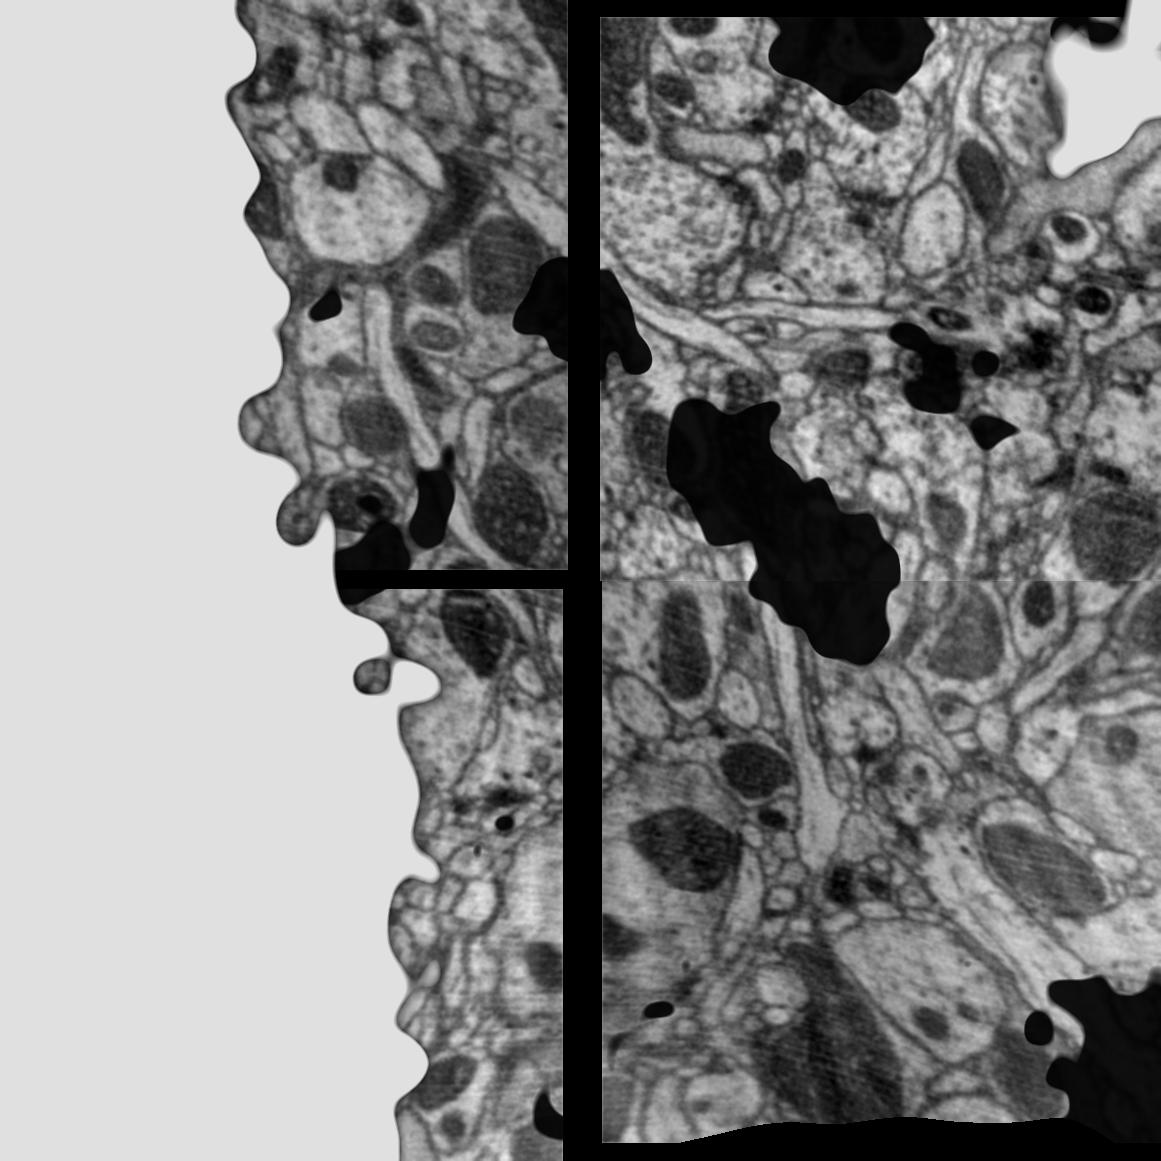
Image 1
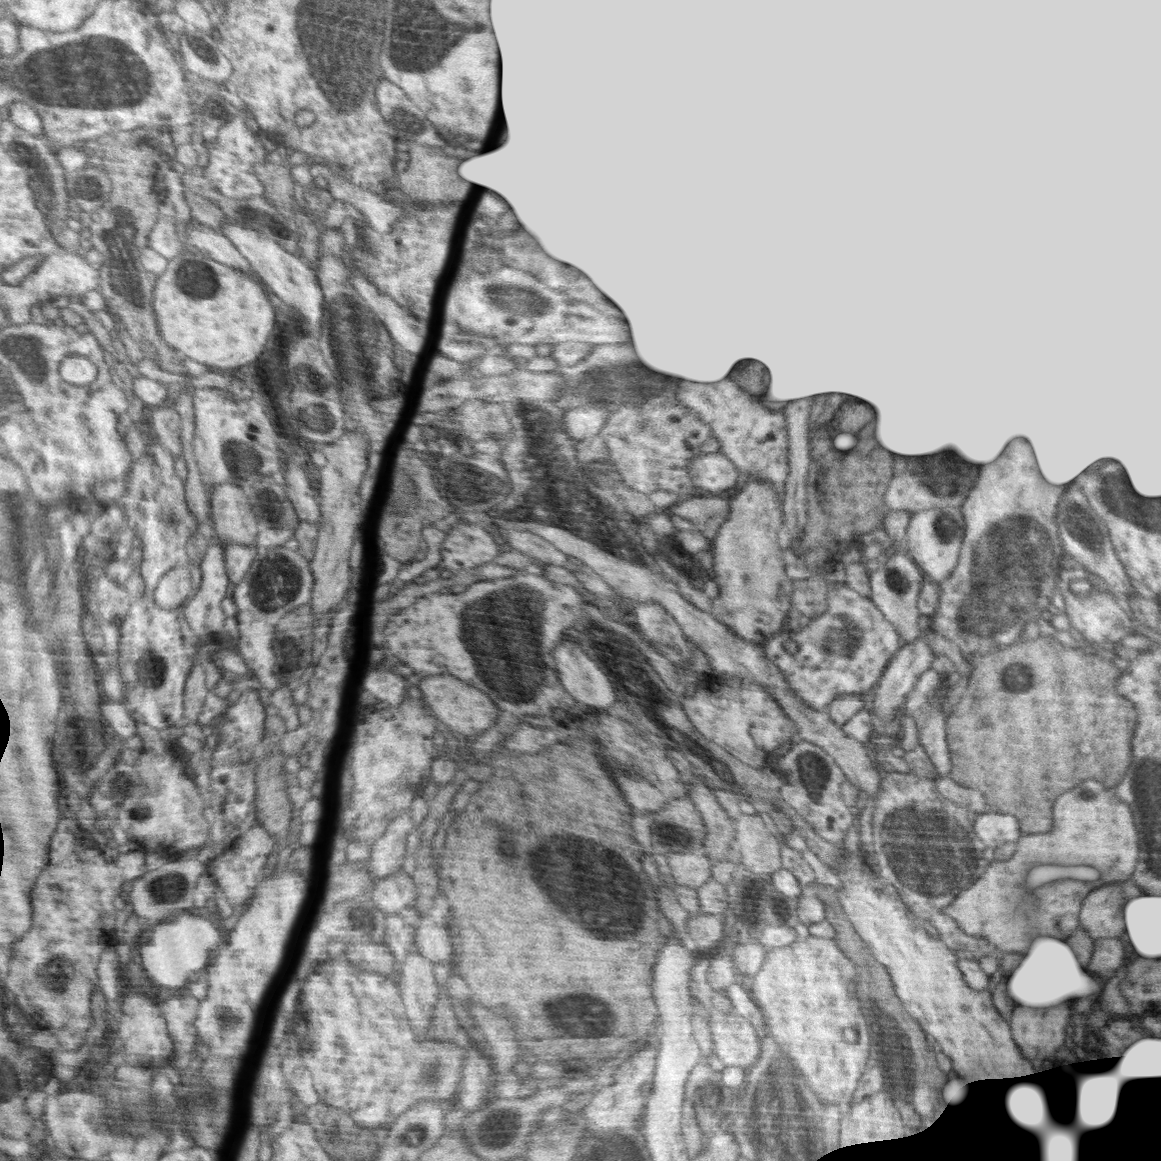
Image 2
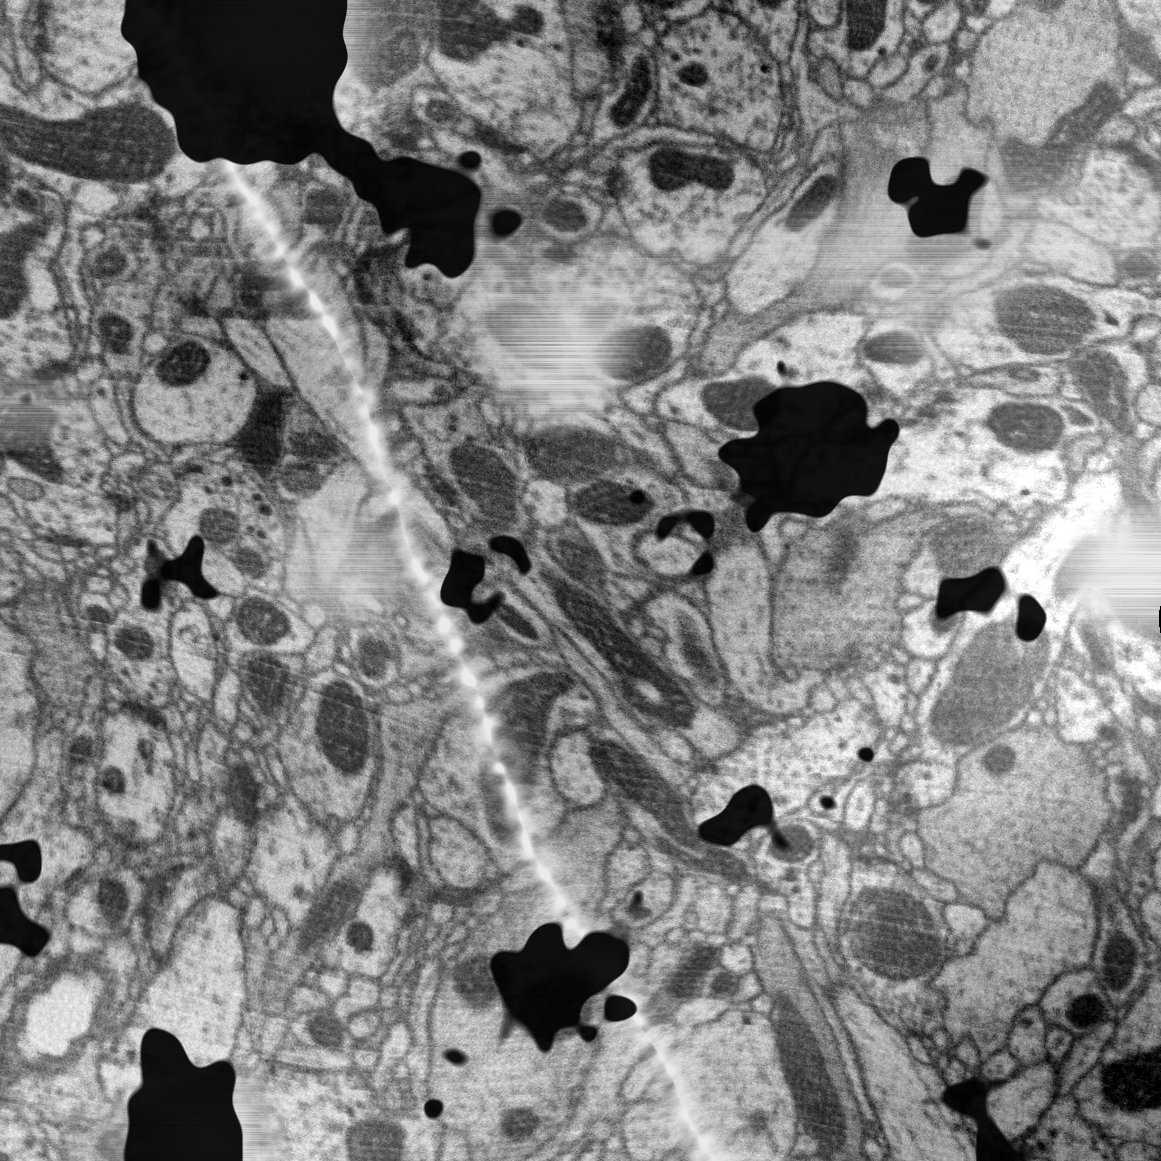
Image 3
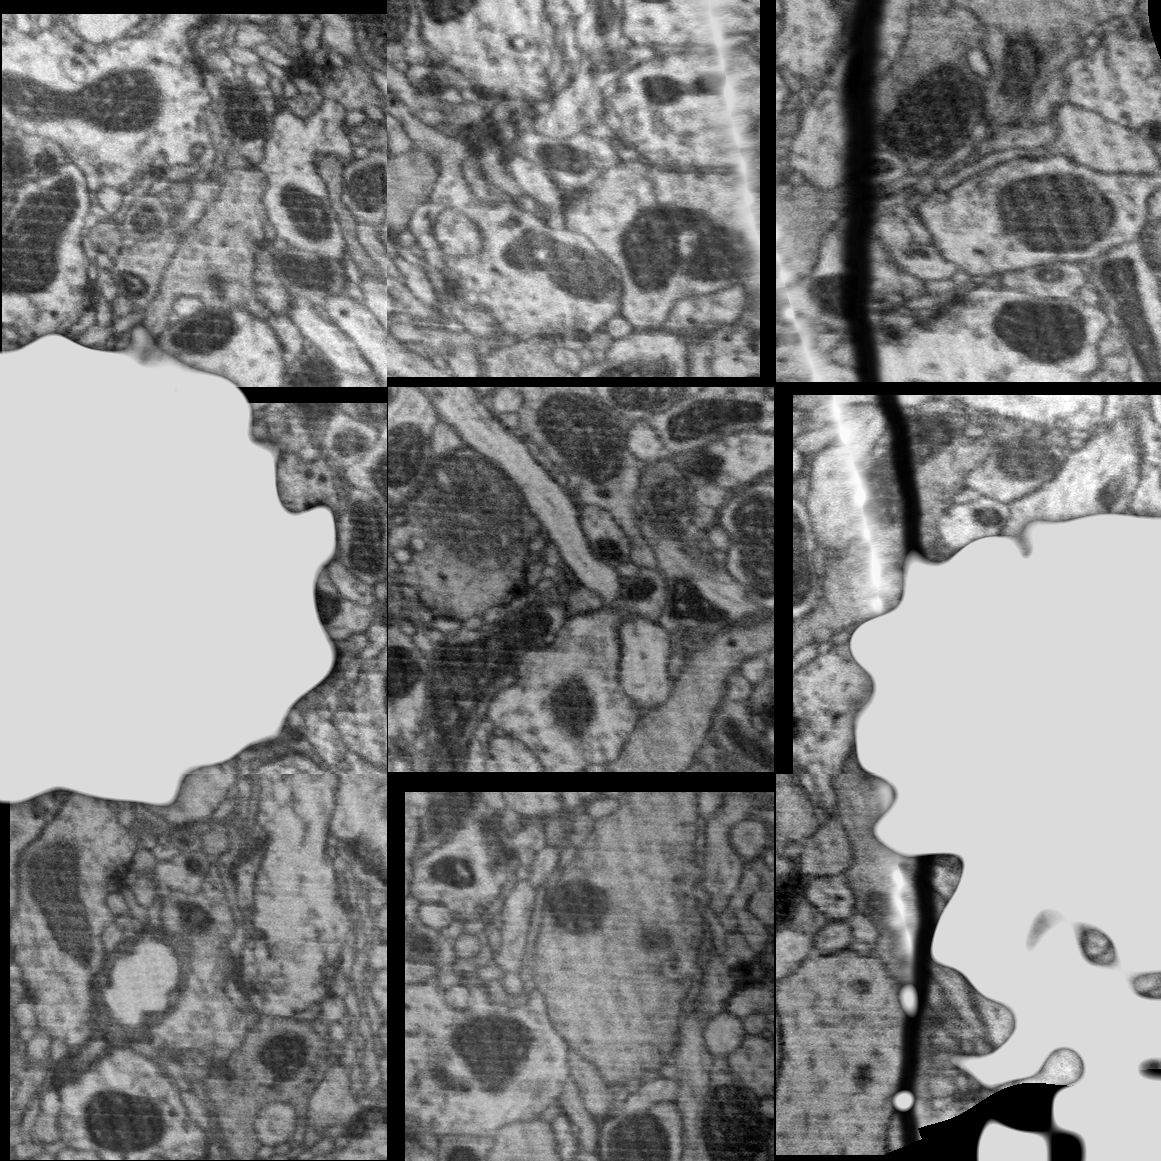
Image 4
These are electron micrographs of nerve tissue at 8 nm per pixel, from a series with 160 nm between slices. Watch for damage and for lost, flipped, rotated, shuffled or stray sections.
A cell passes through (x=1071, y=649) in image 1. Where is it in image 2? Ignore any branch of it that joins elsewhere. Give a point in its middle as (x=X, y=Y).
(x=890, y=696)

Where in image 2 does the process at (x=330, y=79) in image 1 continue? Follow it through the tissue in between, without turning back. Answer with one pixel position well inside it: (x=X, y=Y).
(x=165, y=242)

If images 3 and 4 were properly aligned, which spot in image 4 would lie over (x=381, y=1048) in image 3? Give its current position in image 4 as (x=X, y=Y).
(x=493, y=963)

